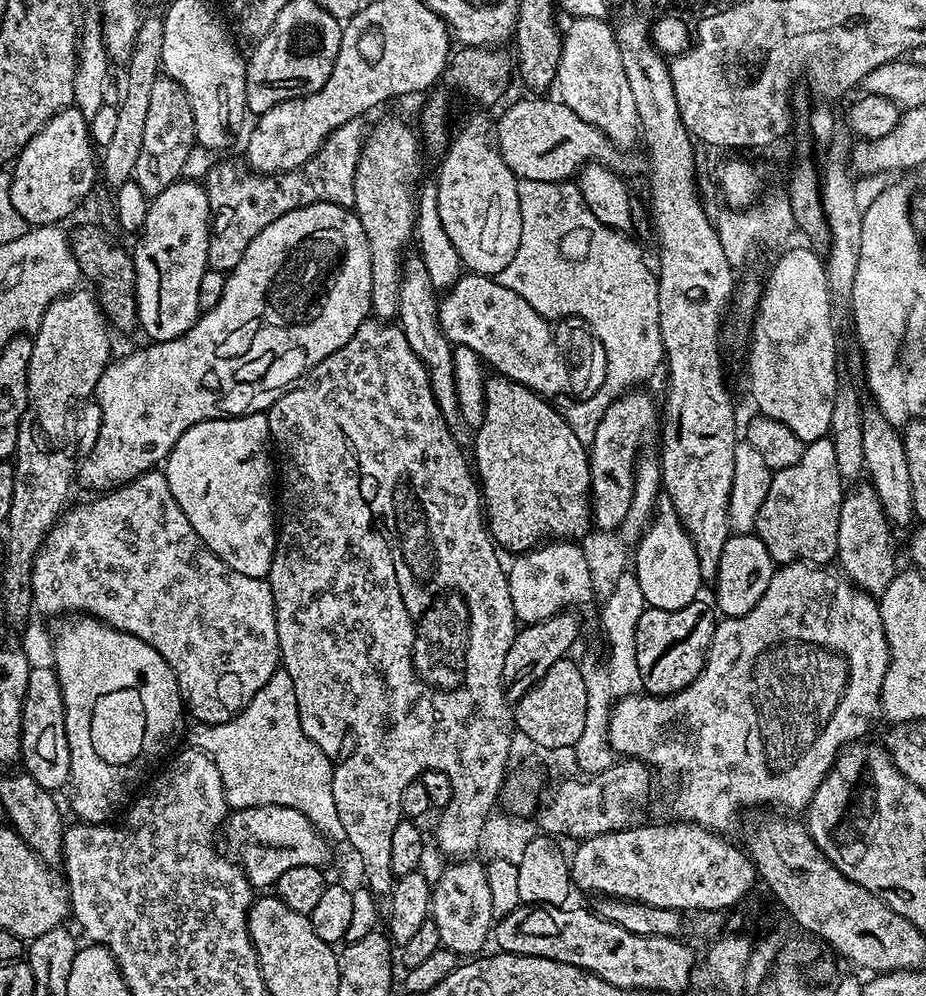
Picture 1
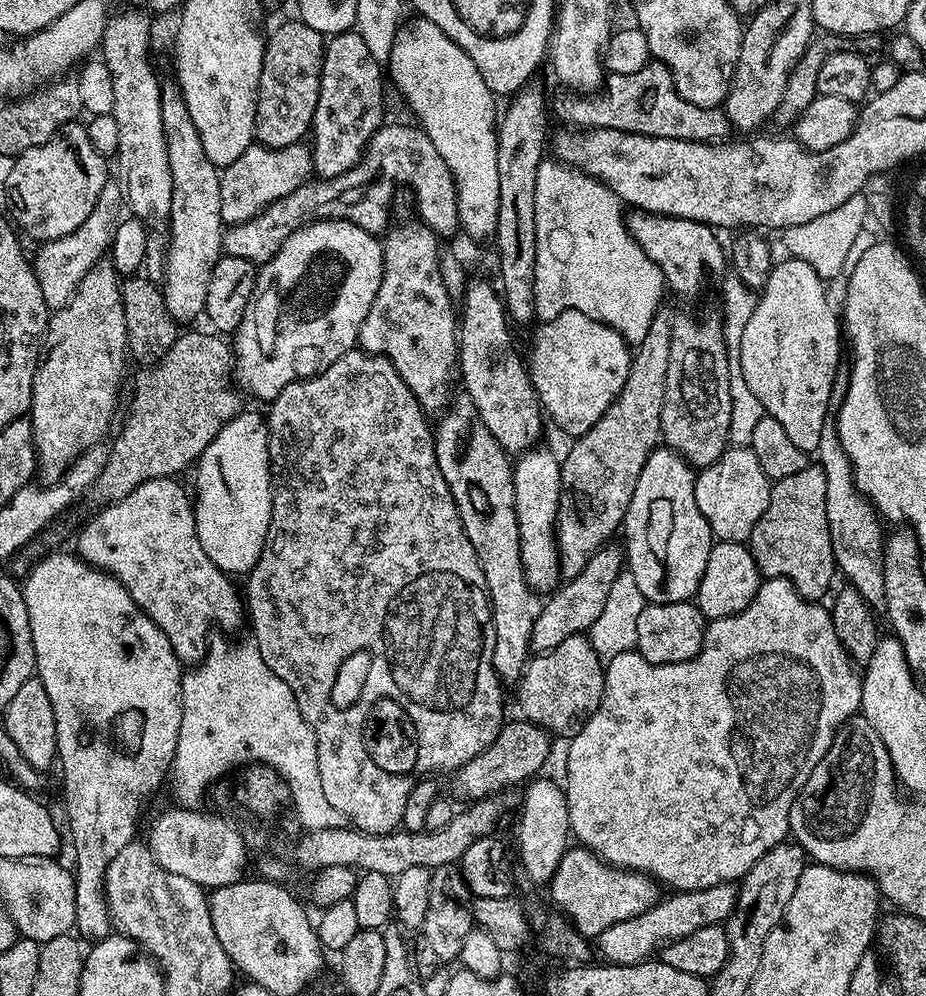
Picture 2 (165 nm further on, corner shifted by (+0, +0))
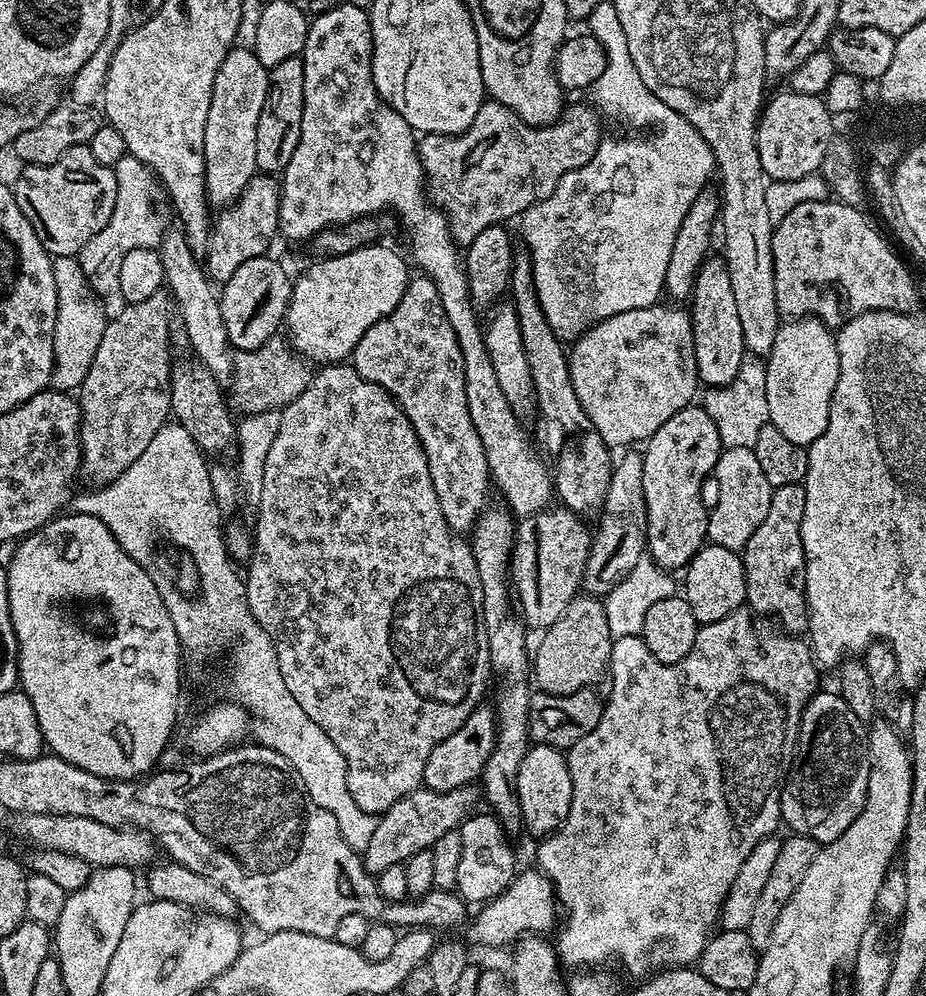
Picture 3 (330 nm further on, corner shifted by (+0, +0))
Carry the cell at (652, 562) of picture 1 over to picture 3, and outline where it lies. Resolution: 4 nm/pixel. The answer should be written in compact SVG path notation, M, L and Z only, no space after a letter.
M689 406L678 410L670 422L666 422L643 445L642 492L646 498L646 552L660 568L683 569L694 558L696 551L704 547L708 535L709 510L702 504L702 482L713 475L722 447L714 419L702 406Z

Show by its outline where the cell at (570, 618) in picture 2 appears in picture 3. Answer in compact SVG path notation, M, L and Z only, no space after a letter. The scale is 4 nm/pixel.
M624 450L612 465L604 507L598 514L600 525L594 528L592 545L586 558L583 591L589 596L603 598L646 556L646 498L642 492L642 462L640 450Z

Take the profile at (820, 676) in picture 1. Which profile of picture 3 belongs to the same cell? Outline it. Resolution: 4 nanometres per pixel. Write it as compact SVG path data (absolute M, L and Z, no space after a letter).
M748 610L739 612L731 612L726 614L726 618L722 618L718 622L710 622L709 624L701 624L697 627L696 637L694 638L694 646L690 650L690 654L686 654L686 658L682 658L682 662L677 664L660 664L650 654L650 650L646 650L646 642L644 637L618 637L612 641L612 653L610 654L610 689L612 693L606 696L604 705L604 713L598 722L598 726L594 726L594 730L590 730L590 734L586 734L586 738L582 738L572 748L567 749L568 769L570 770L570 778L574 786L574 794L570 802L570 810L568 816L564 820L559 832L543 837L539 841L540 849L536 852L535 863L541 872L544 872L550 878L550 882L556 891L556 903L562 909L562 919L558 924L558 931L555 933L554 947L563 963L568 964L572 970L580 970L585 966L608 966L611 960L620 960L622 967L626 968L630 975L640 976L636 978L644 978L653 970L664 970L669 966L692 966L700 959L704 947L708 945L708 941L714 932L714 925L720 919L720 906L724 903L726 894L730 890L730 886L734 882L734 878L738 878L738 870L742 870L742 862L746 862L746 854L750 854L750 850L754 850L754 846L758 846L760 840L769 839L773 835L772 832L776 828L776 824L781 823L780 818L780 790L787 775L788 769L792 766L792 757L796 754L796 736L800 733L800 719L804 713L804 707L810 702L810 698L816 695L818 685L816 685L816 672L818 673L818 665L816 657L812 654L812 649L807 639L801 638L796 634L789 634L783 630L772 628L759 628L755 624L753 613Z

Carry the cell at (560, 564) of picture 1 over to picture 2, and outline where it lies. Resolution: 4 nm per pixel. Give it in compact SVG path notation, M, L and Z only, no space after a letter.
M533 446L515 457L514 510L518 520L520 561L529 588L533 593L548 594L561 583L560 554L556 551L556 515L560 505L561 461L548 448Z

